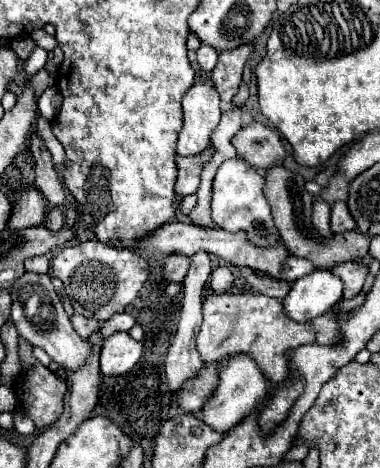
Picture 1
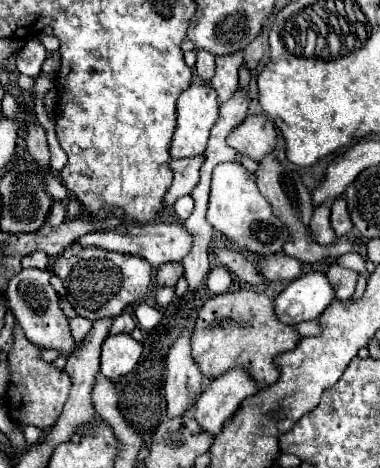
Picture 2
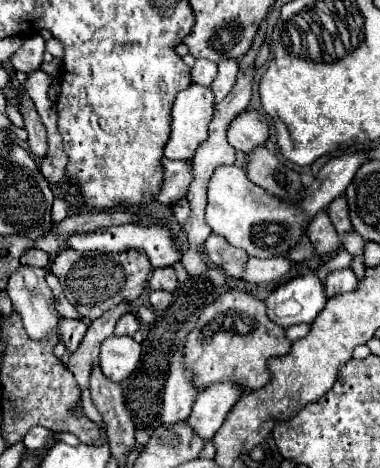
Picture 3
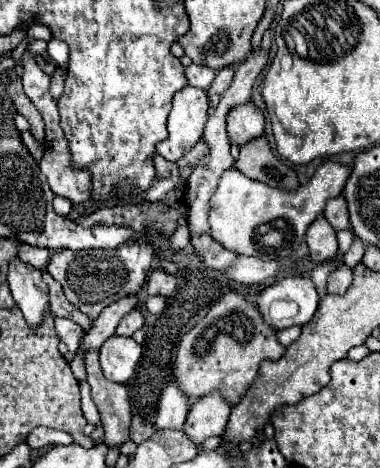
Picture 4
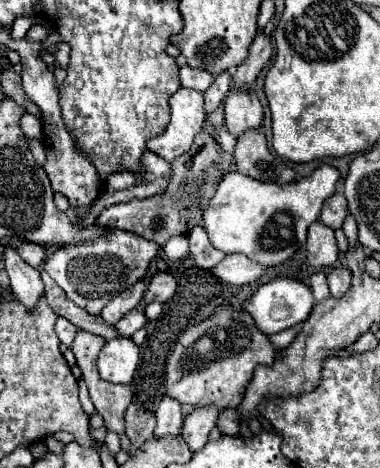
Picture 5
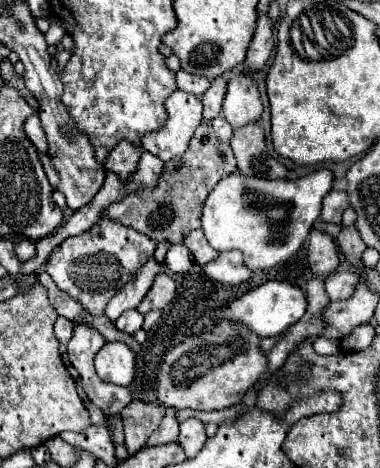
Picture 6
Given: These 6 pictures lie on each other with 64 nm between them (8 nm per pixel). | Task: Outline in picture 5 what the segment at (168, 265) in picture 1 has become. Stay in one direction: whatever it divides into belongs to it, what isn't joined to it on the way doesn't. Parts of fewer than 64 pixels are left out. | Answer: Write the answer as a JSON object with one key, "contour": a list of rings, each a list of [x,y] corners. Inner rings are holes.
{"contour":[[[154,272],[150,276],[150,284],[148,284],[148,290],[144,294],[144,302],[152,302],[152,300],[158,300],[158,302],[168,302],[176,292],[176,280],[172,274],[168,272]]]}

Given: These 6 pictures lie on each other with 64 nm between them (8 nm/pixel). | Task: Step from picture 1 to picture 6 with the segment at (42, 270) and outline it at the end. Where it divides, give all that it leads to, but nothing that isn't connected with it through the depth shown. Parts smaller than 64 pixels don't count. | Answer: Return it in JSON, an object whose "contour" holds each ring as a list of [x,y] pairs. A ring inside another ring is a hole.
{"contour":[[[30,240],[18,242],[18,244],[14,246],[14,250],[16,250],[16,256],[18,256],[22,262],[28,262],[28,260],[32,260],[32,258],[36,256],[36,244],[30,242]]]}

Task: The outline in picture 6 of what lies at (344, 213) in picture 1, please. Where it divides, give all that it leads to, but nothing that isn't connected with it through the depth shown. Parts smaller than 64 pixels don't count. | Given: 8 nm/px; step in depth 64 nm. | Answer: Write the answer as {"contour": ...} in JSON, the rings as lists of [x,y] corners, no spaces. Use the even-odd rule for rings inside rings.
{"contour":[[[332,190],[332,192],[324,198],[324,202],[322,202],[322,214],[320,214],[322,222],[340,224],[342,214],[344,214],[344,210],[346,210],[348,206],[350,206],[350,204],[348,204],[348,196],[346,196],[346,192]]]}

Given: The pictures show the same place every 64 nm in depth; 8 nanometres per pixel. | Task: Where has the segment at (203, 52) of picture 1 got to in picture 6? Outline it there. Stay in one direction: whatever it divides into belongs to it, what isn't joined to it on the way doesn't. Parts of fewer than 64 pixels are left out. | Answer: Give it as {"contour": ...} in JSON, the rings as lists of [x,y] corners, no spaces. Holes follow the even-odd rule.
{"contour":[[[176,72],[176,84],[184,92],[192,92],[196,96],[202,96],[210,88],[210,80],[200,74],[190,74],[190,72]]]}

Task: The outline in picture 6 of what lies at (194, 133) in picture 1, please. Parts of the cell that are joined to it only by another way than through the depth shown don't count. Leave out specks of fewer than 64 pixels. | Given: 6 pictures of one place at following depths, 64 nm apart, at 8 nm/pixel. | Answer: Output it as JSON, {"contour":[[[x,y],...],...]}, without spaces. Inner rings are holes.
{"contour":[[[176,90],[172,96],[166,98],[164,104],[168,110],[168,120],[164,128],[148,132],[142,138],[142,146],[144,150],[168,162],[188,150],[188,142],[194,130],[202,124],[202,102],[190,92]]]}

